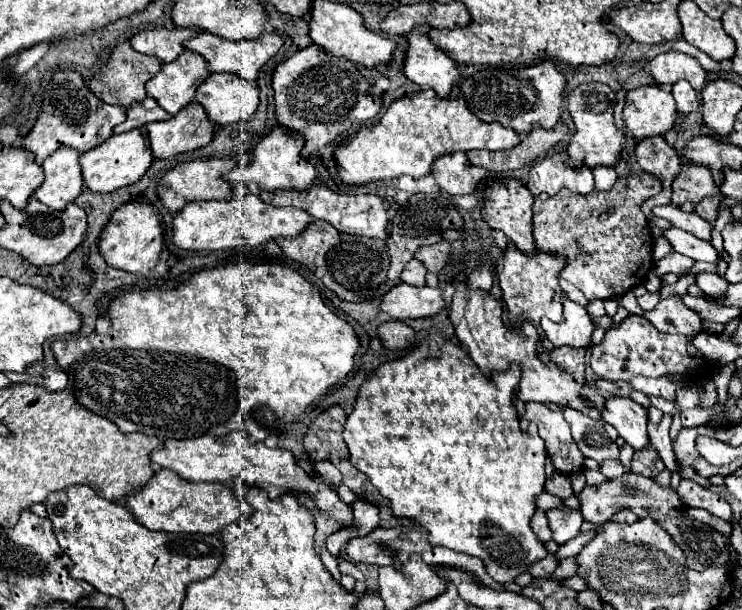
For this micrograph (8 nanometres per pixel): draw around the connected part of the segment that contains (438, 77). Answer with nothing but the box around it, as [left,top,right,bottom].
[404,25,460,97]

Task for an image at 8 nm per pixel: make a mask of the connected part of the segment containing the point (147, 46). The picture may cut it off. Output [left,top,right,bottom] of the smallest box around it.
[130,29,198,63]

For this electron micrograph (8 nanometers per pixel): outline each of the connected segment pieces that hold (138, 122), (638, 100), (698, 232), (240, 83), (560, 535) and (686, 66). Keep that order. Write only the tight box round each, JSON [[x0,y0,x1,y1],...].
[[116,97,172,133],[624,85,676,139],[652,205,712,241],[196,73,260,125],[546,507,584,545],[650,51,708,91]]

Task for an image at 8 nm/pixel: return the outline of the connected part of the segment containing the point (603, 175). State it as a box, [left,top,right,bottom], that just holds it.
[592,167,618,191]

